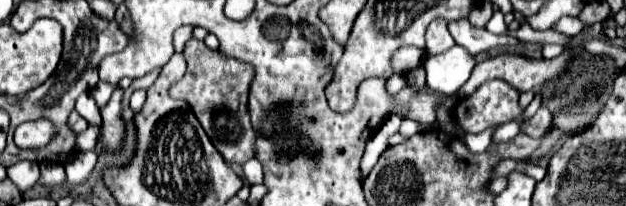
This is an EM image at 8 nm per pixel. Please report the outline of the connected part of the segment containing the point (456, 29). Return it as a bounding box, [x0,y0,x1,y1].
[449,19,521,55]

